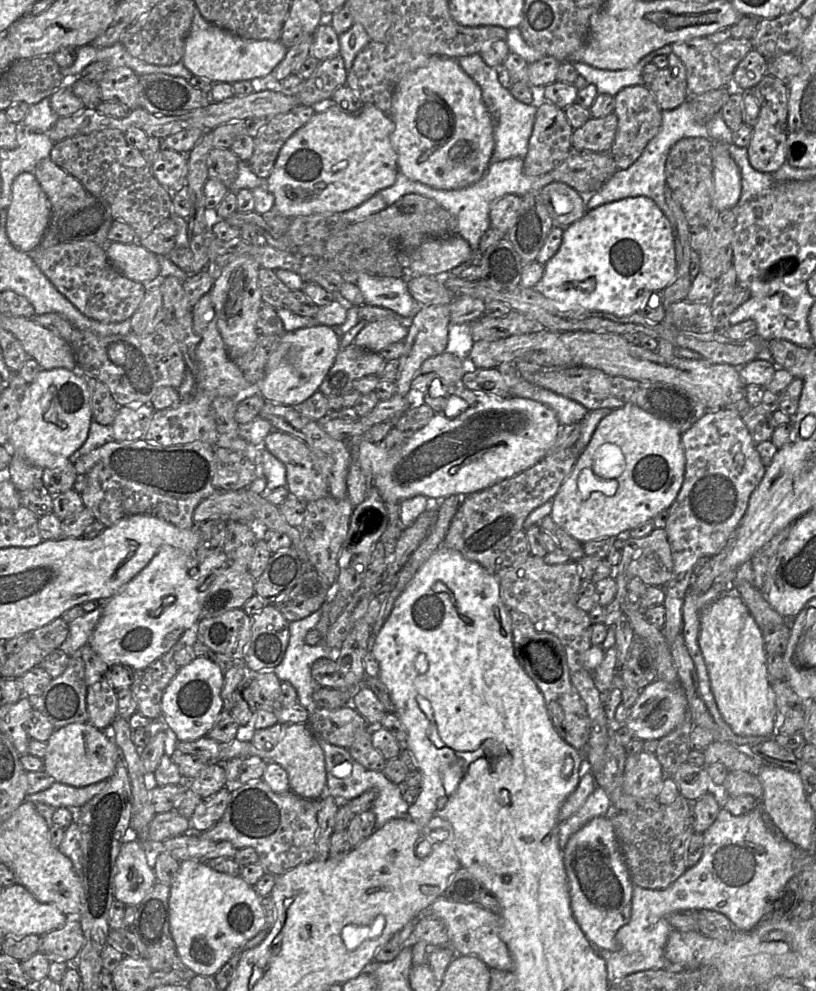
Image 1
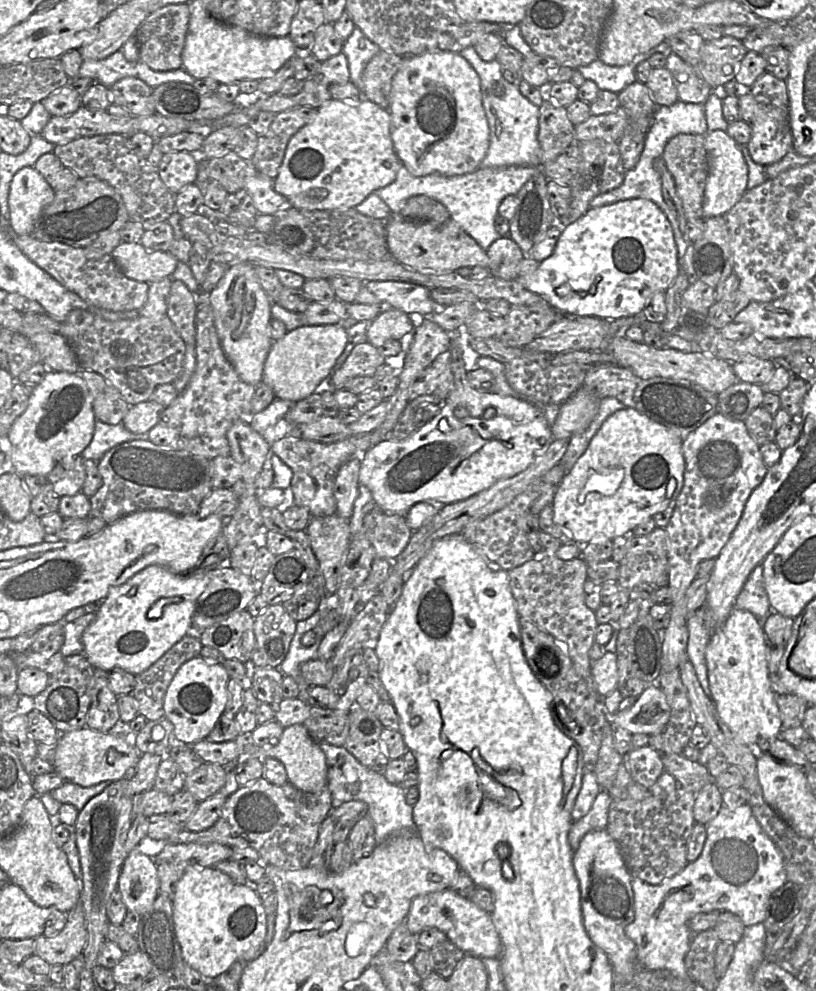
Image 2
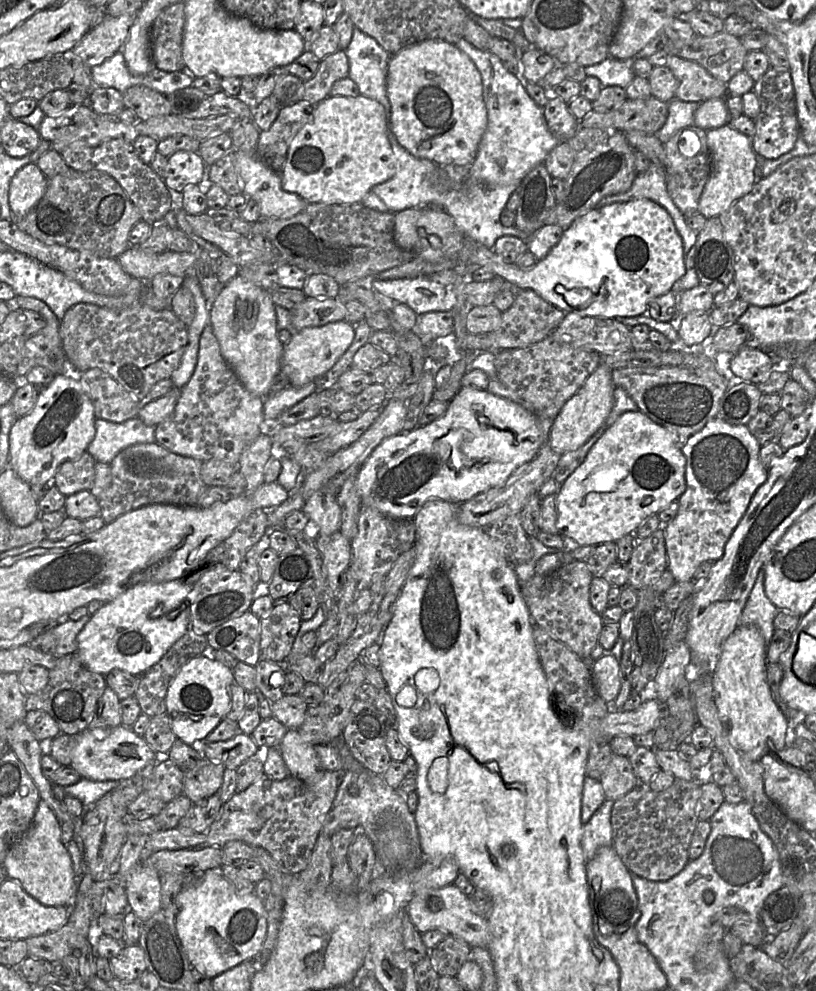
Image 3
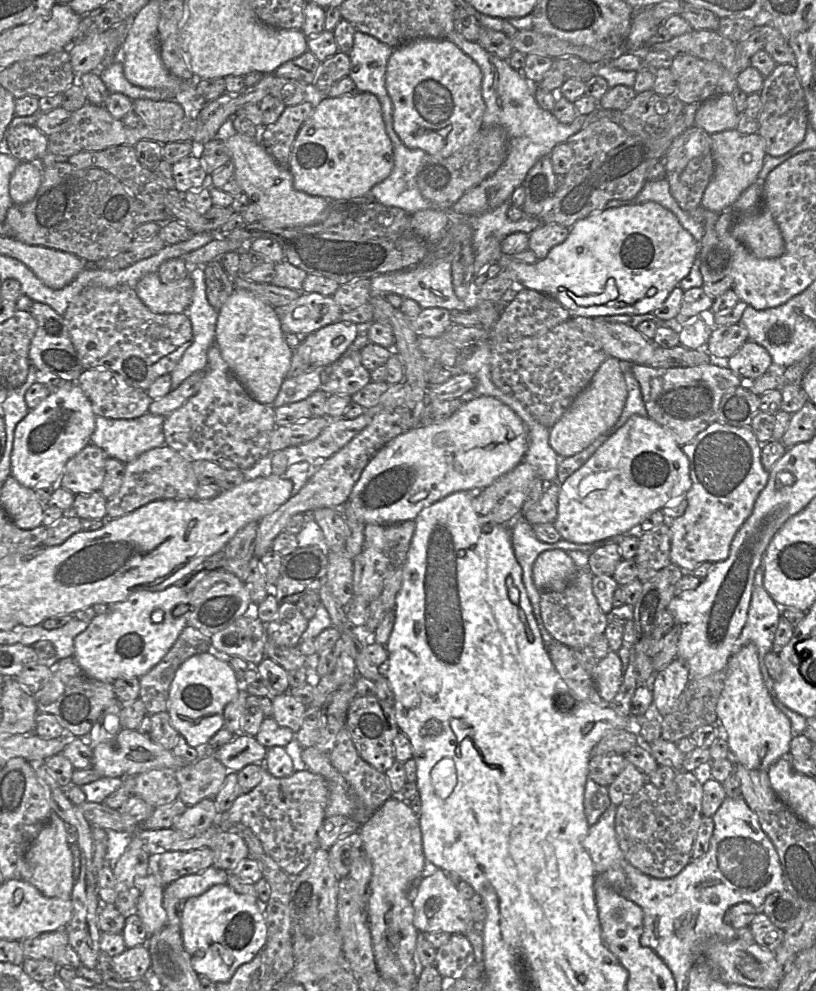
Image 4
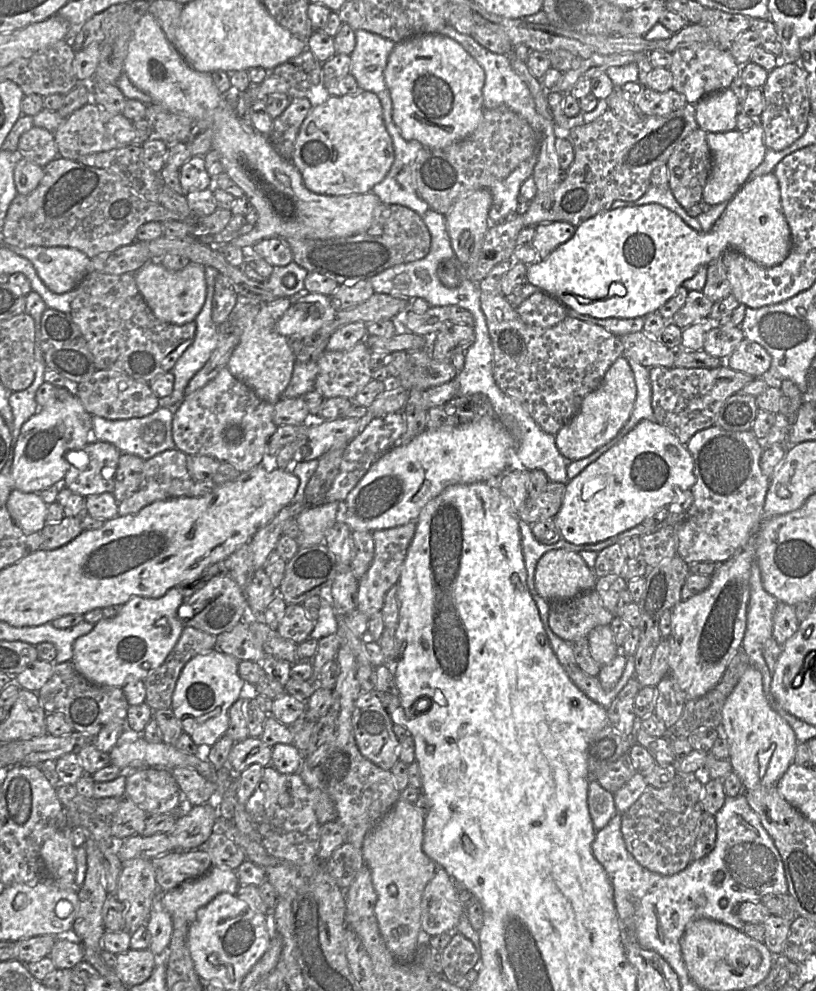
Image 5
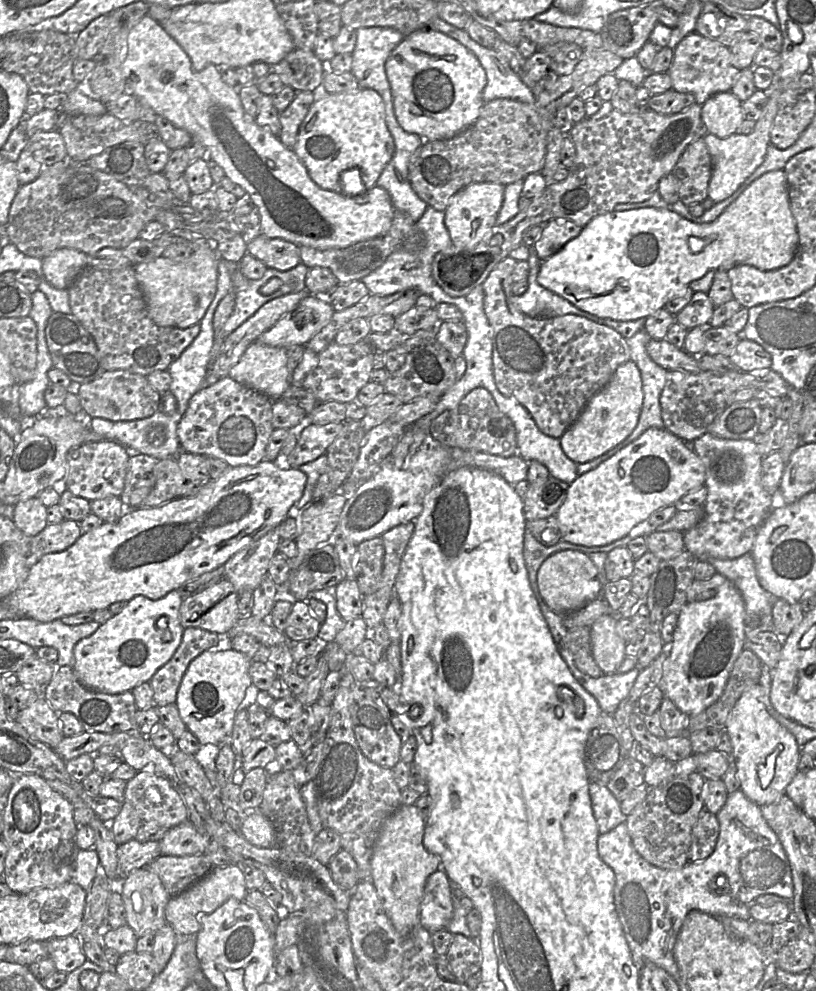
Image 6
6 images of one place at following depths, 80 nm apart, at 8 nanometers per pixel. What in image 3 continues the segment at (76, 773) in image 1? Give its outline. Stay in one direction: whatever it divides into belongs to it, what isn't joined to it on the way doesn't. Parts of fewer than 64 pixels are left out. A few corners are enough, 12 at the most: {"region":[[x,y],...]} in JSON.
{"region":[[122,725],[75,736],[69,767],[121,781],[160,757]]}

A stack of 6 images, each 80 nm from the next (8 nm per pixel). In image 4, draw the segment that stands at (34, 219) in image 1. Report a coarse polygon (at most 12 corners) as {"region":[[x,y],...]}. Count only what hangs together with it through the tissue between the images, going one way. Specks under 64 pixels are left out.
{"region":[[21,162],[9,184],[13,204],[34,198],[42,167]]}

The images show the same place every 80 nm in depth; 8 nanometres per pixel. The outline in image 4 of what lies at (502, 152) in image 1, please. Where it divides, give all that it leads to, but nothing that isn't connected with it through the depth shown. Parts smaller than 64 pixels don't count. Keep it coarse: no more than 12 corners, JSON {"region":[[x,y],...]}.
{"region":[[457,31],[483,74],[483,126],[508,134],[492,176],[453,206],[451,224],[510,201],[528,171],[583,128],[536,101],[522,71]]}

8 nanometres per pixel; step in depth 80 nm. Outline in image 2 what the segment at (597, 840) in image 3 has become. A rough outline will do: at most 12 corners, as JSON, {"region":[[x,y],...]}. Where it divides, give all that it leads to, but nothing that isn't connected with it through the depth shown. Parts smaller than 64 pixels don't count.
{"region":[[601,790],[591,809],[574,821],[568,842],[576,851],[583,836],[606,830],[612,798]]}

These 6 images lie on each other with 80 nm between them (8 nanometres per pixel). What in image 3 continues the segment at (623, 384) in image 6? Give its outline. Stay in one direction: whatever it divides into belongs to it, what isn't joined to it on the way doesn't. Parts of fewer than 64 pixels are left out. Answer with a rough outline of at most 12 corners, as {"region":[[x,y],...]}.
{"region":[[601,363],[553,421],[548,445],[578,449],[614,403],[612,370]]}

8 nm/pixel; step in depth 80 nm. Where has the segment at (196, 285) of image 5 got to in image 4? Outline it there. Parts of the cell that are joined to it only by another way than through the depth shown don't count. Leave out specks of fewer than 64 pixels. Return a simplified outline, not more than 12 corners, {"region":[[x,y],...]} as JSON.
{"region":[[144,275],[135,291],[155,314],[181,314],[194,293],[190,276],[161,282]]}

